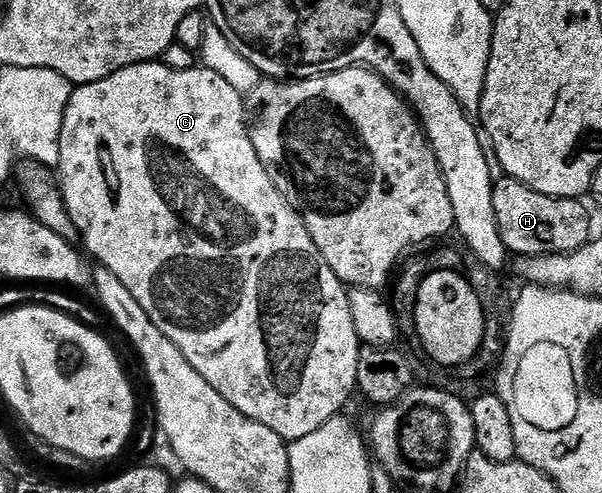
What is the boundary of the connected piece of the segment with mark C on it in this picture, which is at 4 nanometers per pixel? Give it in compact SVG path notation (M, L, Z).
M159 60L144 61L140 65L114 71L114 75L98 83L75 86L62 119L58 184L79 240L84 240L87 256L93 262L100 261L96 263L122 279L126 291L138 299L142 311L150 315L158 331L162 331L162 335L166 335L166 339L182 351L190 367L194 367L194 371L198 371L198 375L202 375L202 379L206 379L206 383L210 383L210 387L214 387L214 391L218 391L230 407L262 423L262 427L270 427L283 441L291 443L318 431L318 427L343 410L340 408L351 399L352 393L354 397L362 343L358 339L358 331L354 331L348 289L338 275L330 271L326 259L322 259L314 239L308 234L303 217L280 194L266 167L262 167L258 151L254 151L249 122L244 122L244 101L242 94L234 91L222 75L214 75L214 71L203 67L174 71Z

